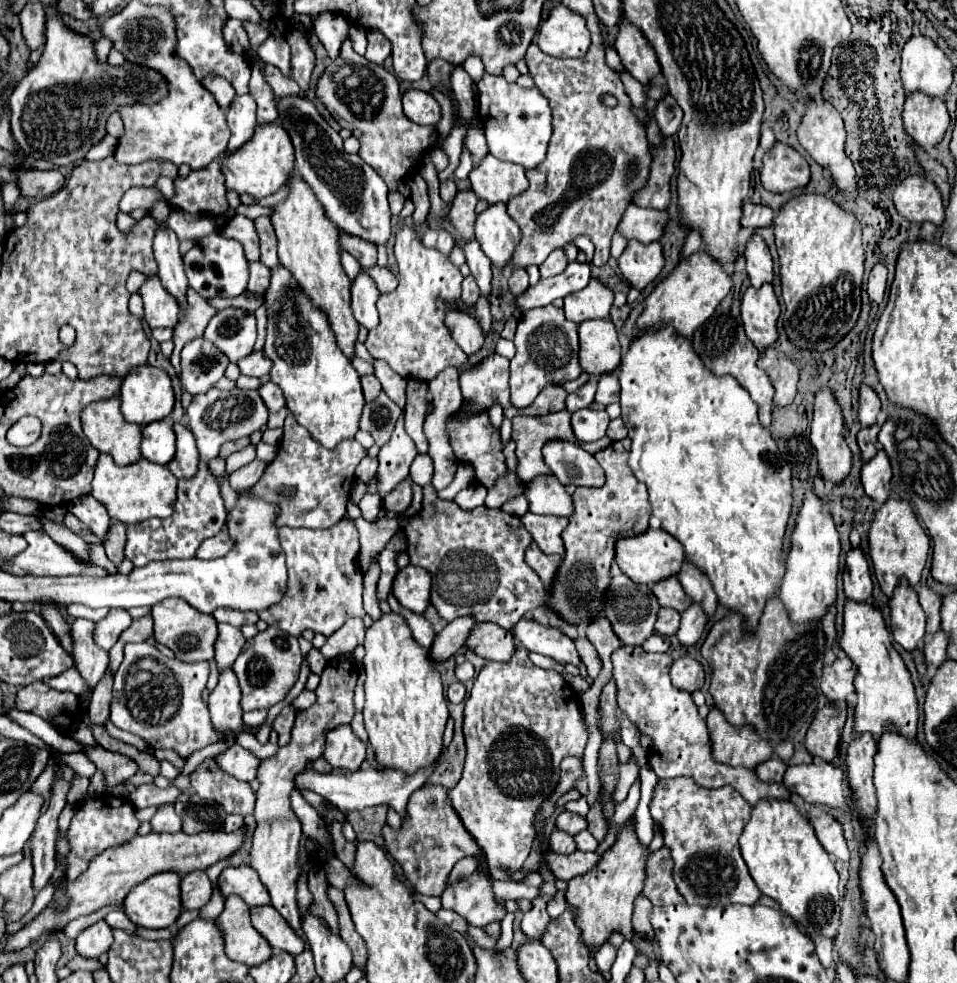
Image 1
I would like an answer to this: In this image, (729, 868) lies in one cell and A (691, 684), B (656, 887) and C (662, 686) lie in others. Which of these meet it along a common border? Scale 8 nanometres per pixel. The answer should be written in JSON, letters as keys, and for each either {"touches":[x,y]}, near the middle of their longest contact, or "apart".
{"A":"apart","B":{"touches":[672,873]},"C":{"touches":[711,788]}}

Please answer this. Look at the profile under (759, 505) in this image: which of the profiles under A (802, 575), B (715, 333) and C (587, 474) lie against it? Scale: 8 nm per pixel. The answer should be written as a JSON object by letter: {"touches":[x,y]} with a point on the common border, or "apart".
{"A":{"touches":[782,576]},"B":{"touches":[731,376]},"C":"apart"}

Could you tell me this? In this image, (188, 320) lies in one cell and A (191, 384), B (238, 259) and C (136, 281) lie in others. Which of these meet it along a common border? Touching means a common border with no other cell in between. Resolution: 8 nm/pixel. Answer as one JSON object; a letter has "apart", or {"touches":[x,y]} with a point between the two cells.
{"A":{"touches":[181,351]},"B":{"touches":[198,293]},"C":"apart"}

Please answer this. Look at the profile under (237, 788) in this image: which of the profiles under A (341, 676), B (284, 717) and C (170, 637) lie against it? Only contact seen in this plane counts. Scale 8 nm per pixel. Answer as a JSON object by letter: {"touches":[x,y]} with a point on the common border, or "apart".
{"A":{"touches":[254,803]},"B":"apart","C":"apart"}

